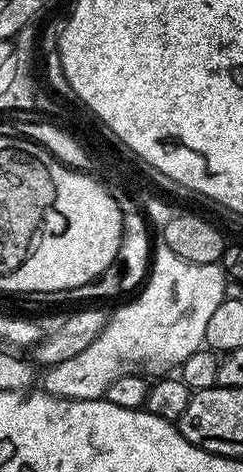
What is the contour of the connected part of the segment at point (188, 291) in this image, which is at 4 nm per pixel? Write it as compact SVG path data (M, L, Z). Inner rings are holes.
M164 244L158 245L152 251L151 254L151 265L149 268L149 273L140 287L139 293L136 296L138 298L130 297L129 303L126 306L121 306L118 308L114 314L110 313L108 315L103 332L99 332L99 336L95 336L95 340L91 340L91 344L87 344L87 348L83 348L83 352L79 352L79 356L71 356L71 360L63 360L63 364L58 366L50 366L48 370L44 373L45 376L45 386L43 386L44 393L54 394L56 398L70 398L71 400L91 400L92 398L104 398L105 393L111 388L111 384L115 380L119 380L119 376L124 374L131 374L134 372L149 372L145 370L161 370L157 372L169 372L169 370L174 366L174 368L180 367L183 362L188 360L188 357L195 353L197 350L202 349L205 333L207 332L207 324L211 321L211 315L215 312L215 308L219 308L219 304L225 301L227 295L225 293L225 284L227 281L227 275L218 263L209 264L197 264L189 263L185 259L181 259L171 250L171 248L165 246Z

